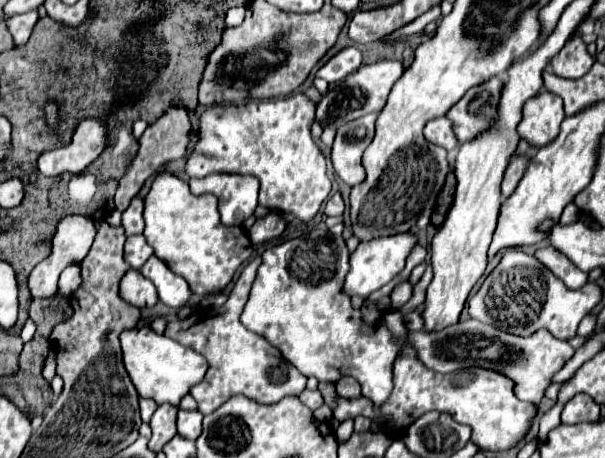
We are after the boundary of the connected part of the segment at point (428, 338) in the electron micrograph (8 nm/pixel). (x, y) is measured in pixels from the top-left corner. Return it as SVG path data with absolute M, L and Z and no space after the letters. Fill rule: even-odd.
M474 318L460 320L452 326L434 332L408 332L406 342L416 350L416 358L428 370L440 374L474 366L494 370L514 382L516 398L532 402L534 406L540 404L552 374L558 372L564 366L564 362L574 356L574 348L568 342L554 338L546 330L536 330L530 336L512 336Z

